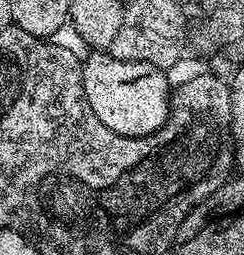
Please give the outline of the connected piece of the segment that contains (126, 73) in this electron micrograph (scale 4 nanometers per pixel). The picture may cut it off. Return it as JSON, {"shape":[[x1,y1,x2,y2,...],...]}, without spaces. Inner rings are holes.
{"shape":[[95,49,83,60,83,84,89,109,97,113,101,125,125,137,151,135,165,125,171,111,173,87,166,81,164,68,137,61,121,62,103,49]]}

